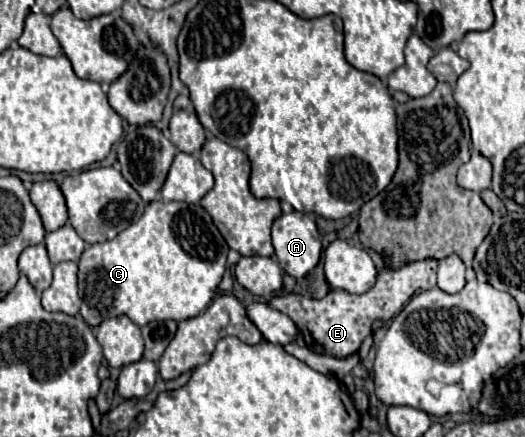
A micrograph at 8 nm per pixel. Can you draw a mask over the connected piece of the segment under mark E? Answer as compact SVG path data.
M426 258L422 262L408 262L400 268L392 268L388 262L384 262L384 268L376 276L376 284L364 292L362 296L350 294L344 290L330 290L324 298L304 298L300 294L276 294L268 300L270 308L276 308L280 312L286 312L296 324L302 336L312 336L312 342L322 348L328 356L334 358L346 358L360 350L366 336L372 334L372 324L376 320L382 320L388 324L396 314L402 312L406 302L412 298L416 290L430 290L436 286L436 268L438 260Z

